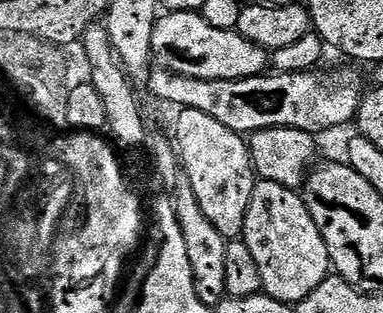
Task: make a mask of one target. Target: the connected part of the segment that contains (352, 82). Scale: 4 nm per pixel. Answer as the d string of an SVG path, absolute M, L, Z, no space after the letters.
M162 68L150 71L151 90L159 94L163 102L174 108L205 112L205 116L213 116L220 124L225 124L233 132L250 136L263 129L275 126L288 126L290 129L301 129L310 132L331 130L334 126L343 126L346 122L354 123L359 113L359 105L363 103L365 89L363 78L355 70L331 70L328 74L319 74L315 70L306 70L300 74L281 74L264 72L255 78L238 78L237 80L197 80L189 76L174 74Z

